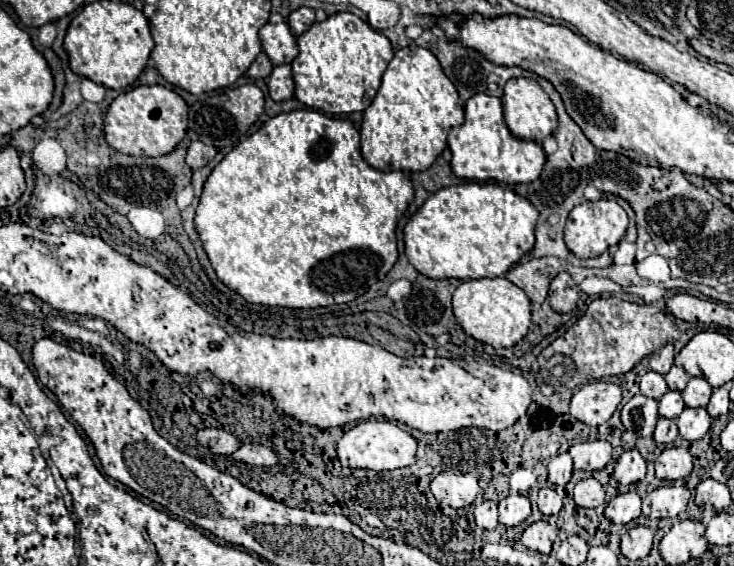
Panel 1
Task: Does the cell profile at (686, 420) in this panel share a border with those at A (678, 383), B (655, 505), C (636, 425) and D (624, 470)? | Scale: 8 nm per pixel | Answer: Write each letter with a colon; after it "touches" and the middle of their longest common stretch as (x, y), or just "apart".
A: apart
B: apart
C: apart
D: apart

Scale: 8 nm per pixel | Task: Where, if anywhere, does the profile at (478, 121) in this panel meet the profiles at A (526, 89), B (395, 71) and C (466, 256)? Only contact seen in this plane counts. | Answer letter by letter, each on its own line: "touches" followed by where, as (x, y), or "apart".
A: touches (510, 131)
B: touches (456, 126)
C: touches (488, 180)

